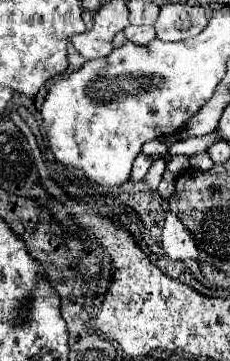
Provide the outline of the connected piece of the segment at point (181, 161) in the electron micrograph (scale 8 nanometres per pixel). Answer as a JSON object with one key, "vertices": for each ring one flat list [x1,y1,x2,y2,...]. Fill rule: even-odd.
{"vertices":[[175,155,166,164,166,170,173,173,176,177,190,168,189,157,185,155]]}

